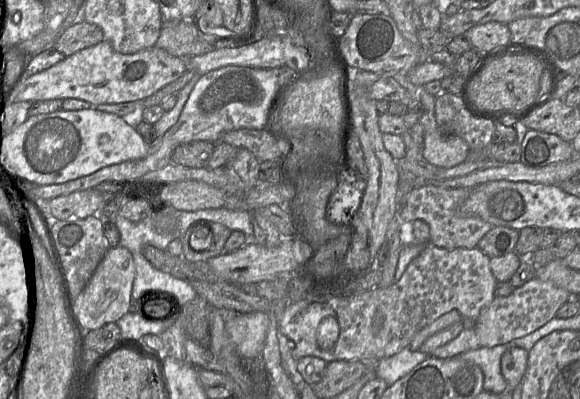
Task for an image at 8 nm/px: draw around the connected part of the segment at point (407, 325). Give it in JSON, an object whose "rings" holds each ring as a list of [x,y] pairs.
{"rings":[[[428,243],[425,245],[422,253],[413,259],[408,267],[406,268],[402,277],[392,285],[385,288],[373,288],[370,290],[362,291],[354,294],[333,294],[328,293],[323,295],[323,297],[315,297],[314,300],[302,300],[285,307],[280,319],[279,319],[279,330],[281,333],[288,338],[293,344],[292,356],[299,360],[305,356],[313,356],[324,360],[326,363],[337,361],[337,360],[358,360],[363,362],[366,368],[374,369],[376,375],[376,366],[379,361],[391,357],[401,351],[402,349],[408,347],[415,335],[426,325],[429,325],[434,320],[438,320],[443,315],[455,310],[462,316],[462,322],[464,323],[464,328],[466,326],[472,326],[478,319],[481,311],[487,307],[495,298],[495,288],[498,283],[490,269],[490,258],[485,255],[477,247],[472,249],[466,248],[455,248],[455,249],[444,249]]]}

